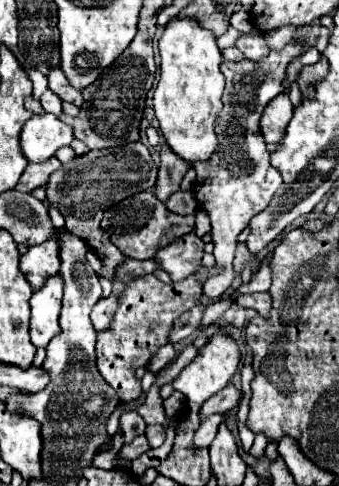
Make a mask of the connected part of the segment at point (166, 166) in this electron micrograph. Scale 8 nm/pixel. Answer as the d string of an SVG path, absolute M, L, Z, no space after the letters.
M163 143L161 167L159 167L159 177L157 177L157 185L155 185L157 199L165 201L171 193L179 191L179 185L181 185L185 173L189 171L189 167L191 167L191 163L183 163L183 159L179 159L179 155L169 151L167 143Z

